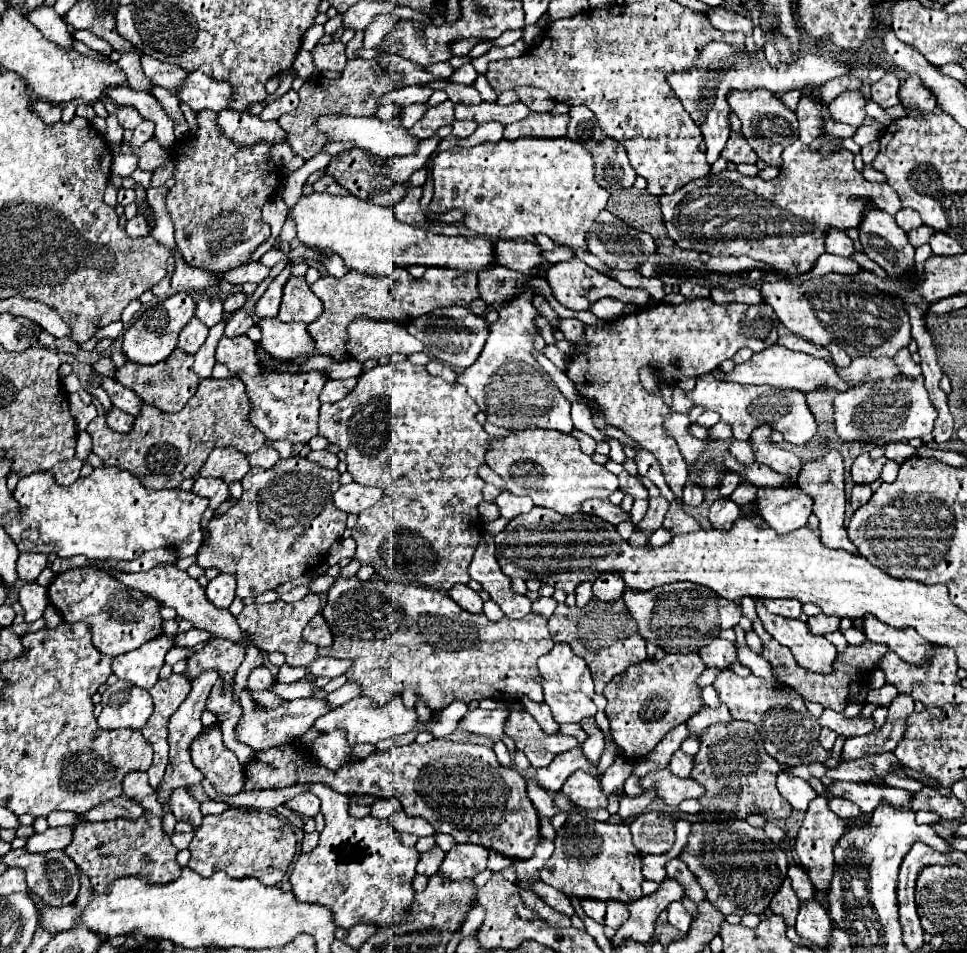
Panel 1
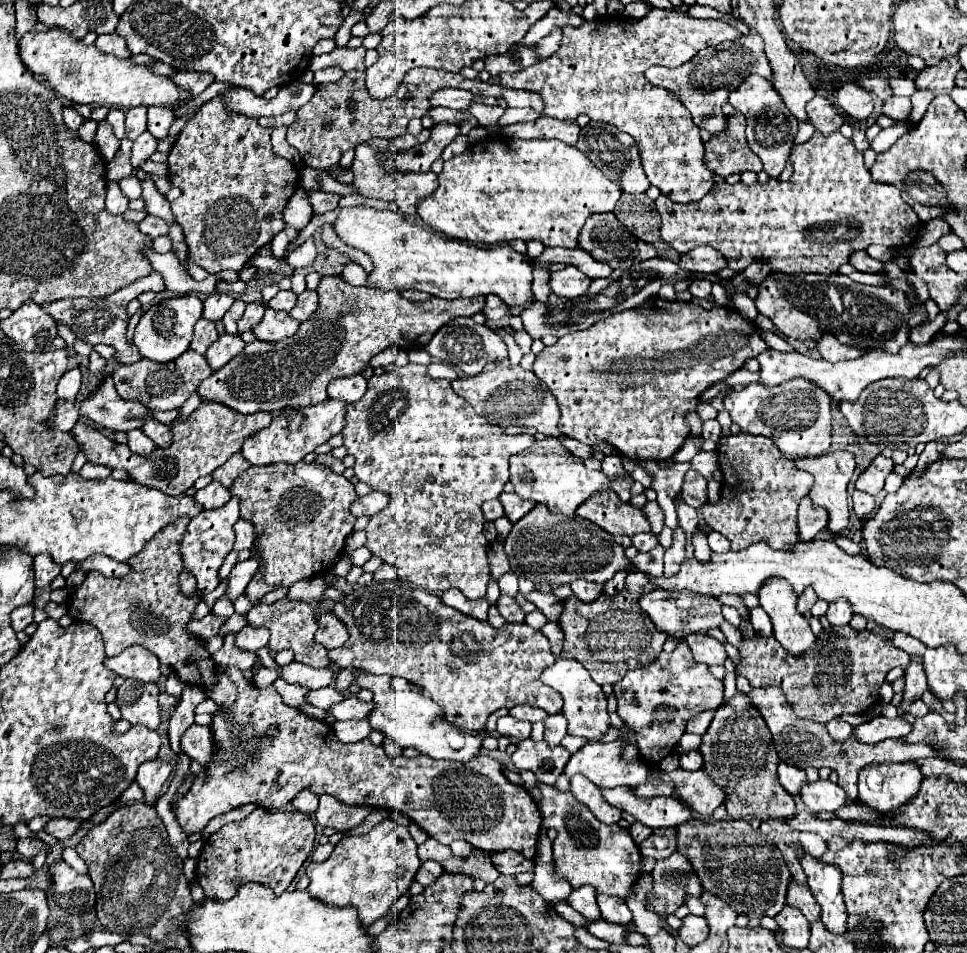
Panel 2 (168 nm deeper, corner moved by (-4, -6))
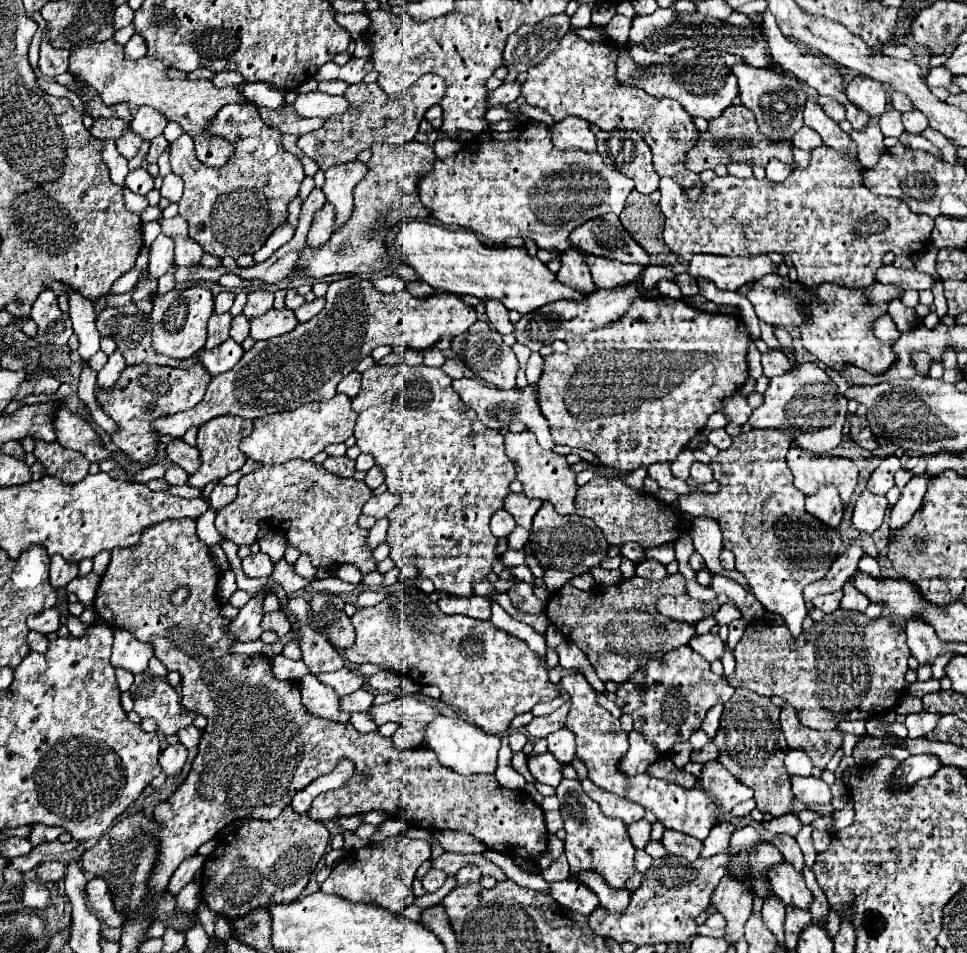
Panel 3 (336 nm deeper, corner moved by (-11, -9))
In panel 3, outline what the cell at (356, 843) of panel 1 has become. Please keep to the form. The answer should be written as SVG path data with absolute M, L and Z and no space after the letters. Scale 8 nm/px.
M392 835L380 843L366 845L358 851L350 851L340 865L336 865L330 877L320 885L324 893L338 895L350 903L372 903L378 905L392 915L400 915L404 907L414 901L412 881L416 869L430 859L430 843L416 841L406 835Z

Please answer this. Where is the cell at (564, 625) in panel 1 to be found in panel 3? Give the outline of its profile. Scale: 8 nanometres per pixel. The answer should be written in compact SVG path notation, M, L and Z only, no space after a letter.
M634 577L632 581L622 581L614 587L590 591L580 591L572 585L564 585L550 597L546 615L568 641L586 653L600 681L624 683L650 659L662 657L666 651L686 645L694 635L694 625L672 621L658 613L656 599L664 593L668 593L668 579L664 583L652 583Z

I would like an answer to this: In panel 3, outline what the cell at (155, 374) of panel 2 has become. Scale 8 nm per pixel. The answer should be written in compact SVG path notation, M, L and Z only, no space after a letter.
M198 361L192 369L174 369L168 365L134 365L126 367L116 381L112 393L102 393L98 397L104 411L116 421L118 431L112 435L112 443L130 455L132 461L148 463L156 455L158 433L150 429L150 421L162 415L176 415L180 411L198 405L206 393L212 375Z

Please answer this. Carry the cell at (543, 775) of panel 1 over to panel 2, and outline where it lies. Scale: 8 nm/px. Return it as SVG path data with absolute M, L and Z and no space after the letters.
M613 740L613 742L587 742L577 754L571 756L569 764L565 766L567 778L575 776L575 774L583 774L587 776L593 784L597 786L639 786L641 782L645 782L649 770L641 760L625 760L623 758L623 750L625 750L625 742L623 740Z

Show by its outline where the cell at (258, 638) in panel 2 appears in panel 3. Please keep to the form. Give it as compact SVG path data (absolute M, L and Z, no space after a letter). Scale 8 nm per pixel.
M280 611L264 615L260 627L262 627L262 631L274 631L278 637L284 637L290 631L290 623L286 621L286 617Z

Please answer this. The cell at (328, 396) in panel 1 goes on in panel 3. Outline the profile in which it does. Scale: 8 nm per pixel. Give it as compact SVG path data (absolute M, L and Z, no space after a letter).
M352 371L352 373L348 373L340 383L338 383L338 393L344 393L344 395L348 395L348 397L356 397L356 393L360 391L360 373L358 371Z

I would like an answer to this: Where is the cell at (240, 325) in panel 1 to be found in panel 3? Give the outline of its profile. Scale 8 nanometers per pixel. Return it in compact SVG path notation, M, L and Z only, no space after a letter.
M256 289L252 293L248 293L248 303L244 307L244 315L248 319L256 319L264 313L268 313L272 309L272 303L274 303L274 295L266 289Z

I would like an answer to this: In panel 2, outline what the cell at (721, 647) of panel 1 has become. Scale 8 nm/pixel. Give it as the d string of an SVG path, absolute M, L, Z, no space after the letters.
M689 634L685 642L691 648L693 658L701 664L723 664L727 660L727 652L723 644L707 634Z

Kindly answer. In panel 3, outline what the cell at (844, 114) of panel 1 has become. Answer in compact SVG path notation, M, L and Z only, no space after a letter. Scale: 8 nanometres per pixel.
M854 77L846 87L846 95L870 117L880 117L886 111L886 93L882 83L872 81L870 77Z

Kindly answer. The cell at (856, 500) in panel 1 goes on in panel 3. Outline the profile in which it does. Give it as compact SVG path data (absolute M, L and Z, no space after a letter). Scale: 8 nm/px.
M862 491L856 501L854 515L852 515L854 527L858 527L860 531L866 531L866 533L876 531L882 525L886 507L888 507L888 501L884 495L874 495L870 491Z

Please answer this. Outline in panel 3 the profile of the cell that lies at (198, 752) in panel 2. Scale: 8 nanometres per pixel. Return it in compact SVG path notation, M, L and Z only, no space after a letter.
M190 725L190 727L180 729L180 731L178 731L178 737L180 737L180 743L182 743L186 749L192 749L192 747L198 747L198 745L200 745L202 729Z

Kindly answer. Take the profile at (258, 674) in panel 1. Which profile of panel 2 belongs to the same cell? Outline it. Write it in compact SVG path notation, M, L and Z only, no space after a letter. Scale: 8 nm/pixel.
M283 678L275 680L275 688L277 688L277 692L281 694L281 698L283 698L283 702L285 702L287 706L299 708L299 706L307 704L307 694L309 694L309 688L289 684L289 682L285 682Z

